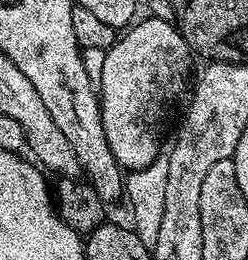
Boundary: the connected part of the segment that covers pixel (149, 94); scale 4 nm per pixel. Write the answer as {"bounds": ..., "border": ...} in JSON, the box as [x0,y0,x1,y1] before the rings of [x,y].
{"bounds":[97,19,181,172],"border":[[[141,19],[126,28],[106,51],[105,65],[97,84],[105,141],[109,141],[109,149],[113,149],[113,157],[120,167],[128,172],[140,171],[160,158],[159,126],[163,123],[163,102],[171,91],[171,71],[179,67],[181,48],[181,36],[174,22]]]}

